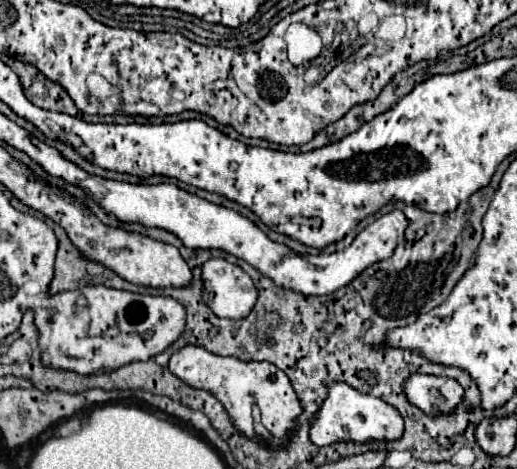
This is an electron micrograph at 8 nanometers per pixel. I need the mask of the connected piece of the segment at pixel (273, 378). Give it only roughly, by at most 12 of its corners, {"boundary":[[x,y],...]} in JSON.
{"boundary":[[184,346],[170,372],[214,394],[234,428],[258,442],[252,406],[282,448],[300,400],[270,362]]}

